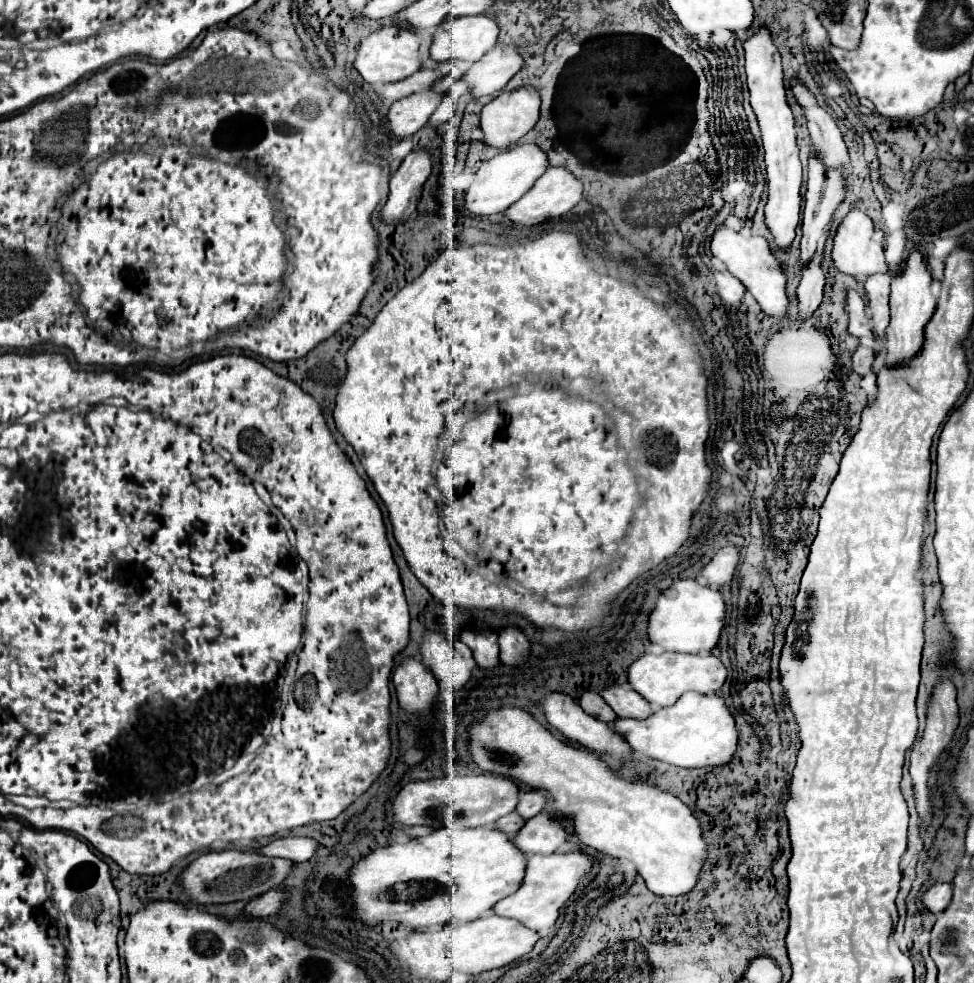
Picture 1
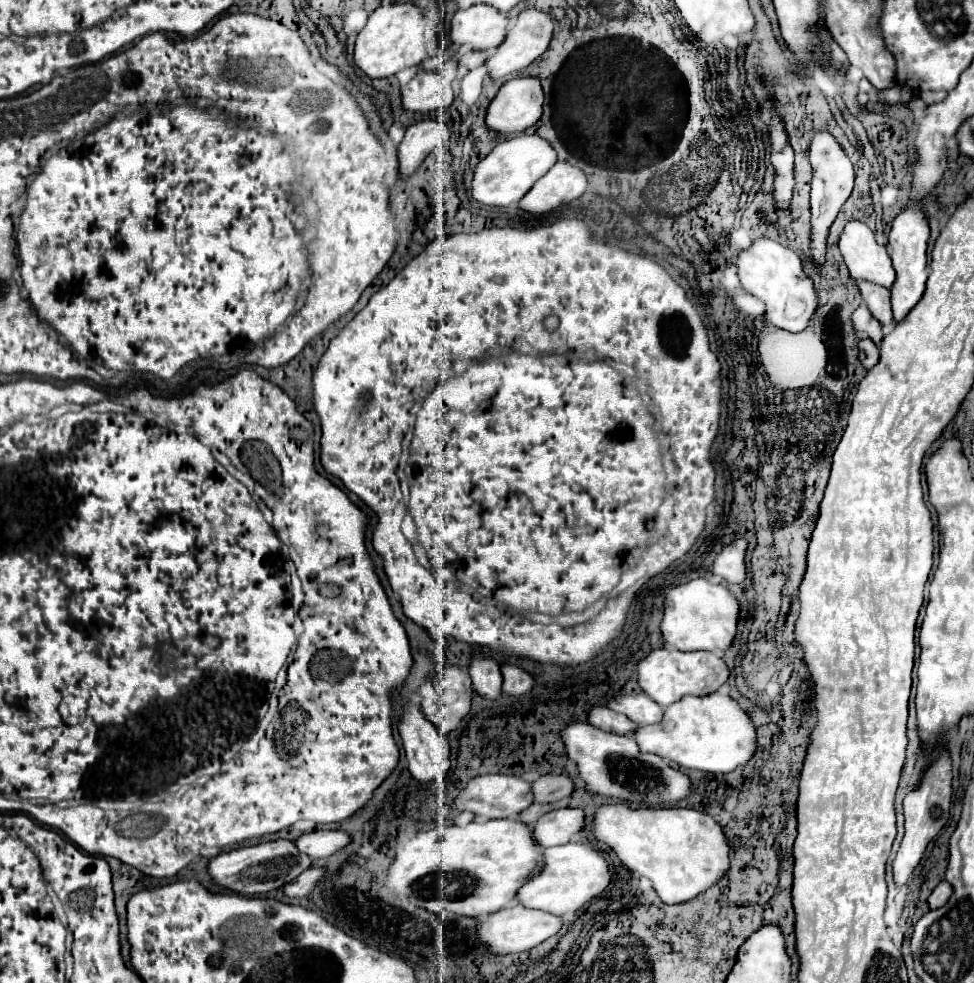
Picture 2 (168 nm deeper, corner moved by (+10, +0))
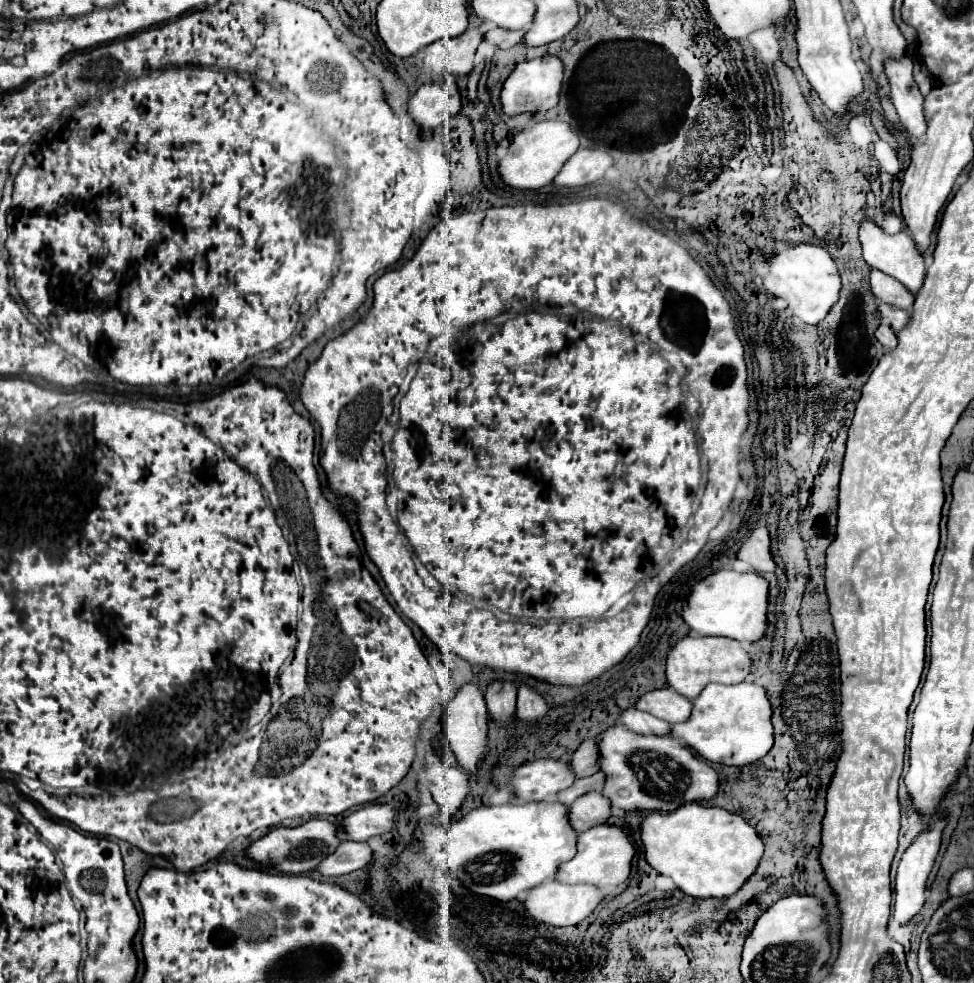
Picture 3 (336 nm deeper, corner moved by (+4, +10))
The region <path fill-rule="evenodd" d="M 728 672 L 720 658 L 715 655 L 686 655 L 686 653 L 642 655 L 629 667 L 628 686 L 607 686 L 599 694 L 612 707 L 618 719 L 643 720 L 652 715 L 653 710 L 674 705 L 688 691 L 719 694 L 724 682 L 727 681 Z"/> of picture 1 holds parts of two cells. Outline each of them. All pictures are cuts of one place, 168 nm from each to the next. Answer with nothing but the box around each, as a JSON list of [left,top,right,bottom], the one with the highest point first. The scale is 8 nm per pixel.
[[628,653,729,710],[599,685,652,720]]

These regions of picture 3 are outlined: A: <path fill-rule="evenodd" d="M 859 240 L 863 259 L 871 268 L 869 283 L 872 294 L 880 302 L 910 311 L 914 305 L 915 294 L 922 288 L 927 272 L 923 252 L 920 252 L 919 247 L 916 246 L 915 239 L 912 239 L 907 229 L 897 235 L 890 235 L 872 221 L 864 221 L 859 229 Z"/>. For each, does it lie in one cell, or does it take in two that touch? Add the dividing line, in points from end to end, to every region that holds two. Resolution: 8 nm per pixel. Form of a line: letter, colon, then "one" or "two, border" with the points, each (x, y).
A: two, border (871, 270), (876, 268), (891, 275), (914, 294)

